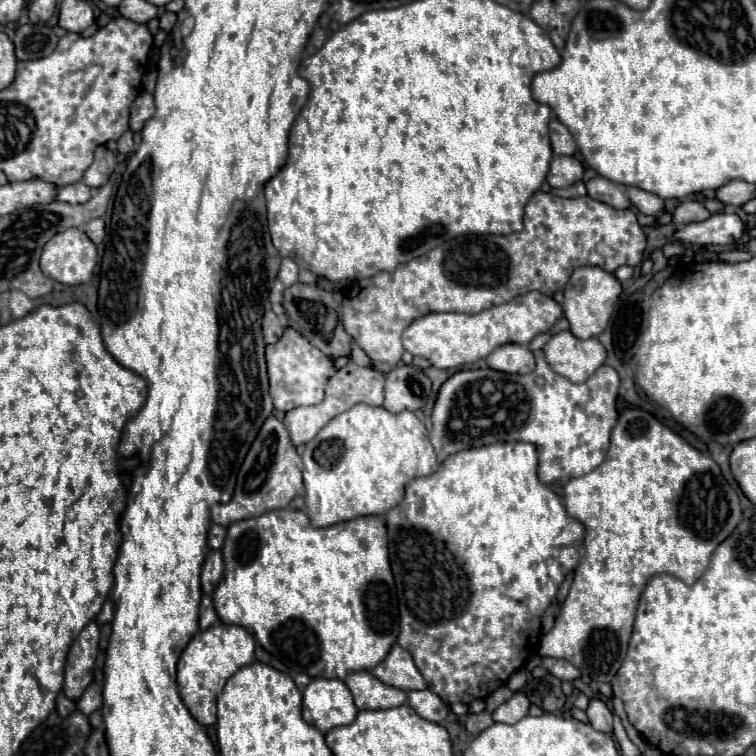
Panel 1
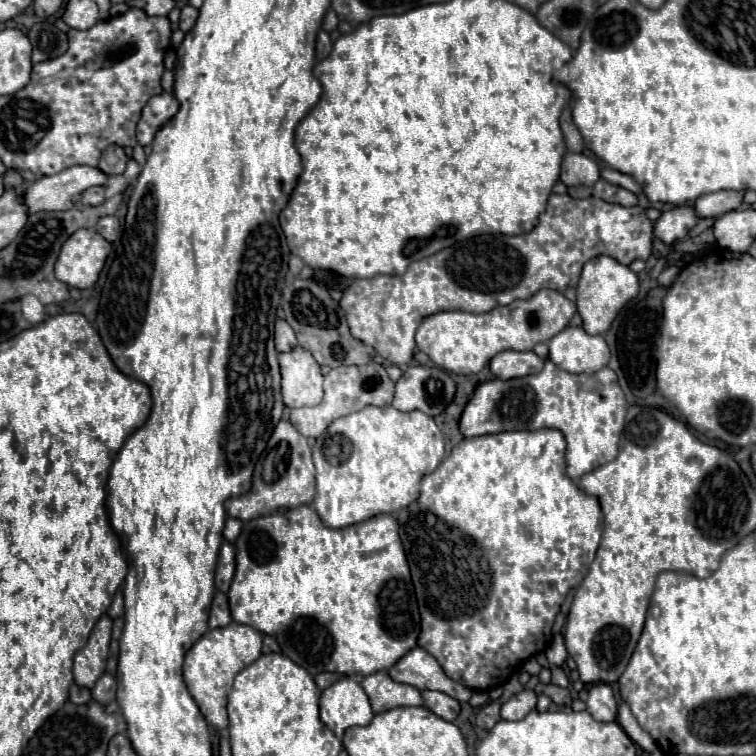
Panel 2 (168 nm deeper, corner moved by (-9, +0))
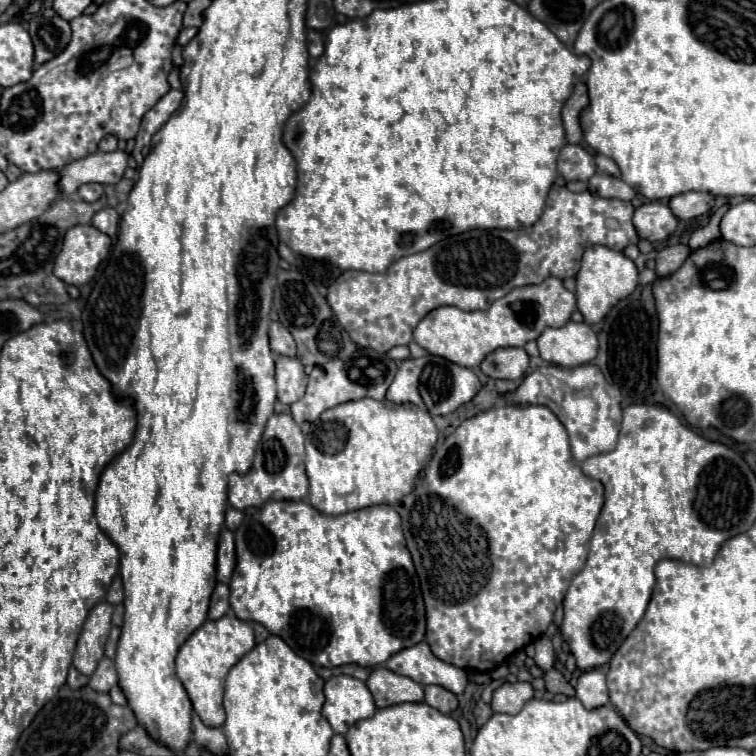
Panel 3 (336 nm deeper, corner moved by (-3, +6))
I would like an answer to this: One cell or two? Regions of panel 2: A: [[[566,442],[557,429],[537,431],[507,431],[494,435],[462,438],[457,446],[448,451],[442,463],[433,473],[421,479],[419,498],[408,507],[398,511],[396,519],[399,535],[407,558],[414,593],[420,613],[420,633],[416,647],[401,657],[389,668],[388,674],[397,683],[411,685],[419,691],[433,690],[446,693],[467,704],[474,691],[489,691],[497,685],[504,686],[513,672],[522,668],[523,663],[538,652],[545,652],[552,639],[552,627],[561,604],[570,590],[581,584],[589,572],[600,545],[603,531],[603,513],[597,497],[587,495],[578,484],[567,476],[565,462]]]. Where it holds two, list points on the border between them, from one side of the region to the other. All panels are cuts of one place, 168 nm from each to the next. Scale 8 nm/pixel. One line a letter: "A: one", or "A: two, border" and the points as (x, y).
A: two, border (416, 646), (422, 647), (450, 678), (472, 691)

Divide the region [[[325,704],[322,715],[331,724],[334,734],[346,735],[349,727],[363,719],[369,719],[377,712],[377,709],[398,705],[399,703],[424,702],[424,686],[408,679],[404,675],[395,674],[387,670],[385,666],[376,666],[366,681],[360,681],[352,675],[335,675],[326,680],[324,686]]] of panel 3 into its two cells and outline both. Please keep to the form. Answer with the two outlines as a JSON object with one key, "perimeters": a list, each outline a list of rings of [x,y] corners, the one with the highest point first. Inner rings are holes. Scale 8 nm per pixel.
{"perimeters":[[[[376,666],[366,680],[366,685],[369,691],[373,694],[374,701],[379,709],[398,705],[399,703],[420,703],[424,702],[424,686],[420,683],[408,679],[404,675],[395,674],[394,671],[387,670],[385,666]]],[[[352,675],[329,677],[325,682],[324,695],[322,715],[331,724],[334,734],[346,735],[349,727],[369,719],[378,709],[366,681]]]]}

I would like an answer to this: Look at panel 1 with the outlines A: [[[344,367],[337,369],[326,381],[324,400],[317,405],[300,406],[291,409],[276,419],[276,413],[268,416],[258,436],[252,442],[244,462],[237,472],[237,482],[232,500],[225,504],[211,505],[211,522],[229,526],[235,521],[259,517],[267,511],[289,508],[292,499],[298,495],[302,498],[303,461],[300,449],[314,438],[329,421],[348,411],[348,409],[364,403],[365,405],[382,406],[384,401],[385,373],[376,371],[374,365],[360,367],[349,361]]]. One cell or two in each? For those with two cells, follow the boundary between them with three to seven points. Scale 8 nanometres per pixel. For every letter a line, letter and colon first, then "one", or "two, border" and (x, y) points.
A: two, border (281, 417), (291, 442), (299, 447)

